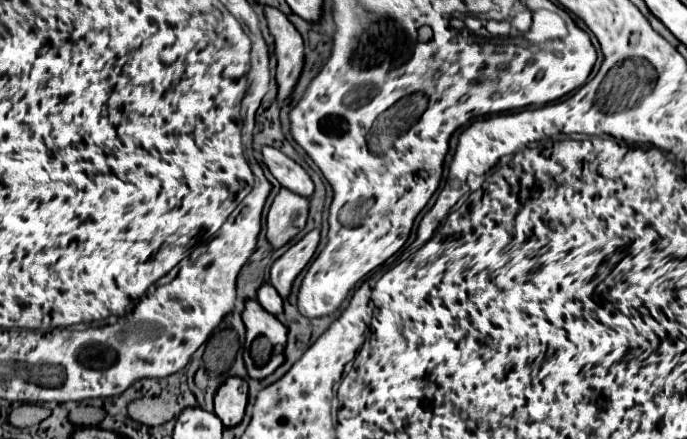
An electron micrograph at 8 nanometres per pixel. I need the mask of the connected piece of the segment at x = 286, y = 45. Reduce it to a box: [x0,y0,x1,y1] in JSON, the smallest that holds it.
[263,5,303,101]

